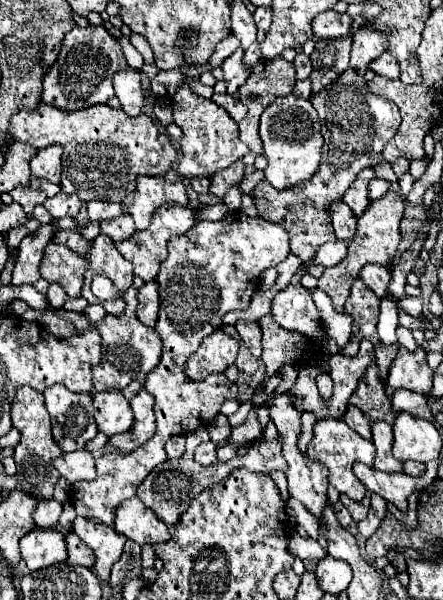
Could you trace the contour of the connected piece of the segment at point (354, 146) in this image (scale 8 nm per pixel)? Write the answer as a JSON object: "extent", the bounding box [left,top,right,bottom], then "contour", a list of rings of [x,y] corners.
{"extent":[254,27,400,263],"contour":[[[362,27],[358,35],[354,35],[352,57],[348,69],[334,81],[330,87],[324,87],[310,101],[318,111],[324,149],[322,149],[322,167],[314,173],[314,179],[306,183],[298,183],[298,187],[290,187],[286,191],[276,191],[270,183],[260,181],[254,189],[254,201],[258,207],[258,215],[272,223],[282,223],[290,235],[290,249],[302,263],[308,263],[316,257],[316,251],[326,241],[336,241],[334,229],[330,227],[330,219],[326,215],[326,207],[346,193],[350,183],[354,183],[358,171],[364,167],[374,167],[382,159],[384,145],[396,135],[400,125],[398,107],[386,107],[382,97],[370,93],[364,71],[370,61],[378,59],[388,49],[388,33]]]}

